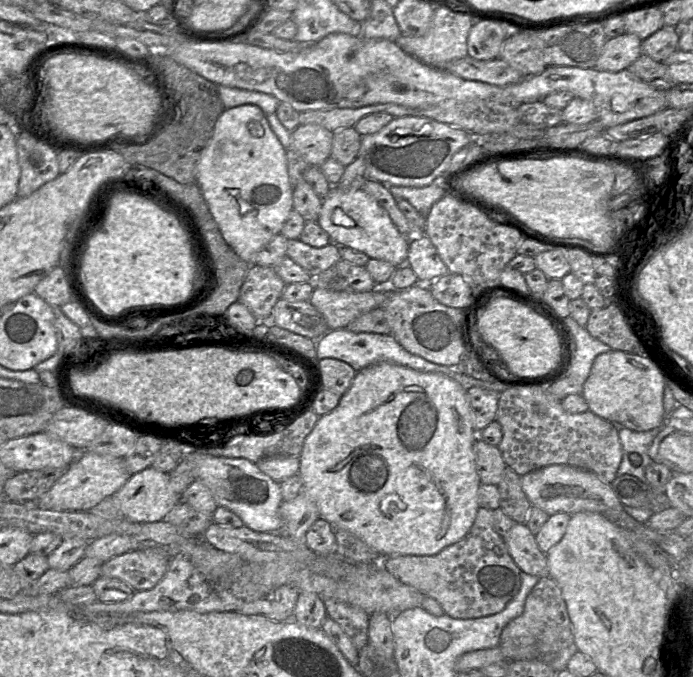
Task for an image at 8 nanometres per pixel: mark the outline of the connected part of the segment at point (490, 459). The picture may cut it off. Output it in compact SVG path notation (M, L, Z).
M477 438L474 443L474 455L481 484L498 485L506 468L498 447Z

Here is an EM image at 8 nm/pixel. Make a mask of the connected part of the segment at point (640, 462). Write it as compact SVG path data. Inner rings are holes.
M619 427L618 436L622 445L622 460L617 476L632 475L647 482L645 469L653 462L649 456L649 447L660 432L661 427L645 432Z

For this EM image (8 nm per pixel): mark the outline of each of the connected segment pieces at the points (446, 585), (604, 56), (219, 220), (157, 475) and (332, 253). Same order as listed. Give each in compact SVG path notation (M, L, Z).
M480 507L467 535L435 555L386 557L383 558L381 566L400 582L435 599L444 613L452 618L475 619L497 614L518 593L521 586L521 570L512 559L504 539L493 529L493 511Z
M624 33L607 39L595 68L601 71L626 70L642 54L642 40L635 34Z
M245 104L223 110L201 151L196 184L224 240L248 264L256 264L255 254L280 234L293 210L286 149L256 105Z
M148 467L130 476L113 494L121 516L132 522L151 523L165 519L180 501L169 485L169 473Z
M299 239L288 240L286 256L304 268L312 277L329 269L340 259L340 247L333 242L328 245L315 248Z

